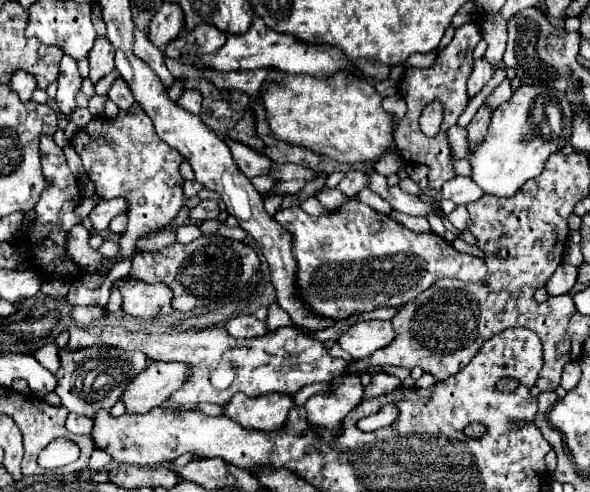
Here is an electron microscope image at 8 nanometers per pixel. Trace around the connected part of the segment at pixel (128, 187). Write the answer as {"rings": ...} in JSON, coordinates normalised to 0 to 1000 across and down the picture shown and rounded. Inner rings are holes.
{"rings":[[[227,215],[217,228],[203,228],[197,244],[159,240],[122,280],[122,297],[136,313],[149,362],[163,374],[163,394],[176,407],[210,402],[217,415],[214,435],[220,451],[214,476],[200,488],[200,528],[220,524],[231,512],[237,480],[281,463],[312,419],[312,362],[302,346],[308,317],[268,280],[251,232],[241,220]]]}

